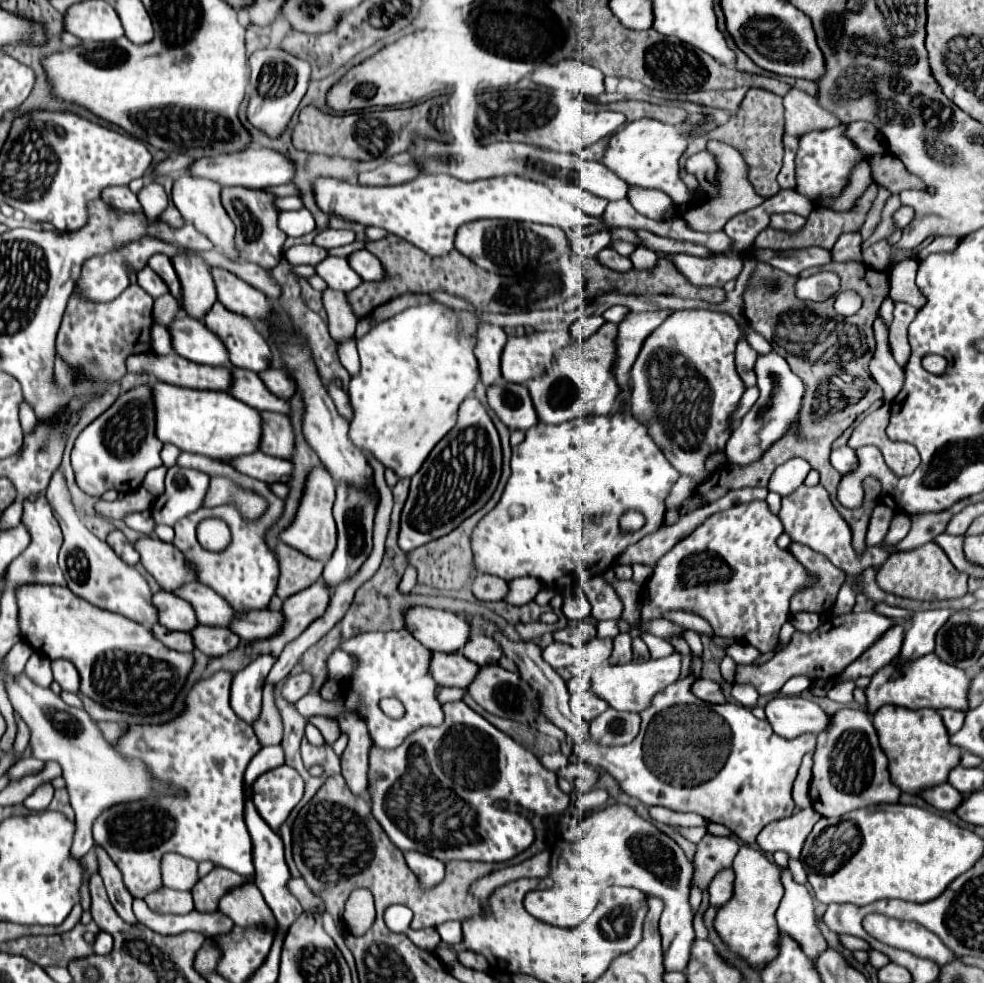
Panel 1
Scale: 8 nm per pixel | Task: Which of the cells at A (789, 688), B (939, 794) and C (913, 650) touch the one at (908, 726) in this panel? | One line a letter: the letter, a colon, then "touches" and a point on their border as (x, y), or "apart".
A: apart
B: touches (931, 785)
C: apart

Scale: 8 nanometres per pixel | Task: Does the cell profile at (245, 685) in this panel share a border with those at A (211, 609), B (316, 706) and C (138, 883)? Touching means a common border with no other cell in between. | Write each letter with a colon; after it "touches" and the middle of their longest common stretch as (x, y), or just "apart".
A: apart
B: apart
C: touches (232, 707)

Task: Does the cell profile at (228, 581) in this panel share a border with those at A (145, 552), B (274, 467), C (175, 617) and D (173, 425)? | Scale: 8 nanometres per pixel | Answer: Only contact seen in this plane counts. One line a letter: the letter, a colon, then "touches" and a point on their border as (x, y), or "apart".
A: touches (185, 560)
B: touches (246, 474)
C: apart
D: touches (203, 456)

